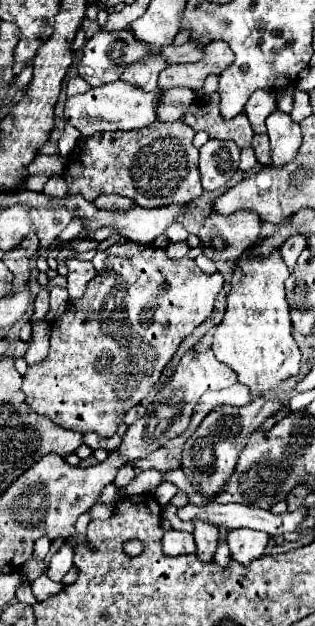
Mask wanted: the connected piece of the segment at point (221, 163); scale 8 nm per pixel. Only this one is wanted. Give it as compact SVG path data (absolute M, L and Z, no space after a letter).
M210 139L200 147L200 175L202 187L208 191L220 189L238 171L240 149L232 141Z

